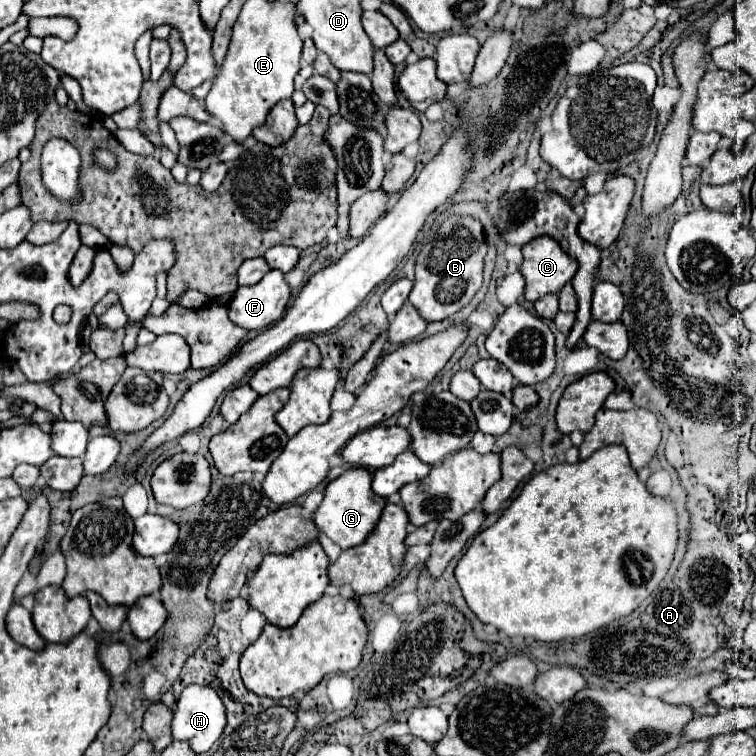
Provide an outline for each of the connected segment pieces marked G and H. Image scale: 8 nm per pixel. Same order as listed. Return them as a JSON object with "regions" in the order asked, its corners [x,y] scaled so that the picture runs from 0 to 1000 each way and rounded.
{"regions":[[[[467,618],[433,642],[430,657],[419,671],[414,689],[451,726],[462,726],[485,713],[485,708],[493,702],[496,692],[501,689],[509,665],[512,660],[496,655],[491,647],[491,623],[485,623],[483,618]]],[[[250,906],[242,911],[239,922],[234,925],[234,930],[229,935],[226,967],[229,967],[229,978],[247,980],[258,996],[271,996],[292,975],[298,956],[300,956],[298,935],[295,935],[290,919],[284,917],[284,911],[279,911],[274,906]]]]}

